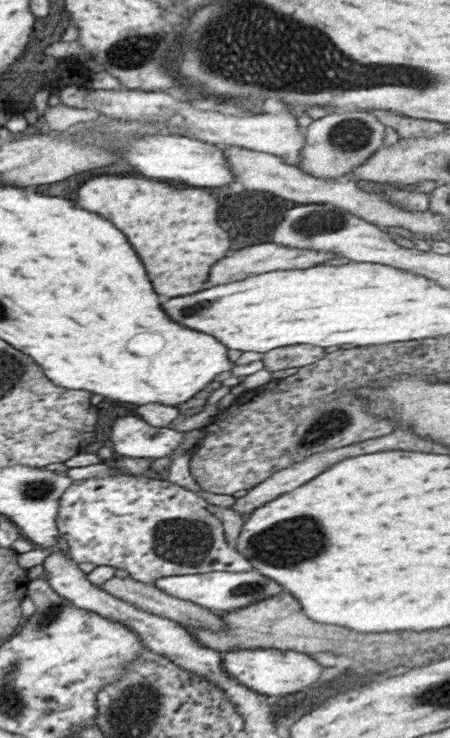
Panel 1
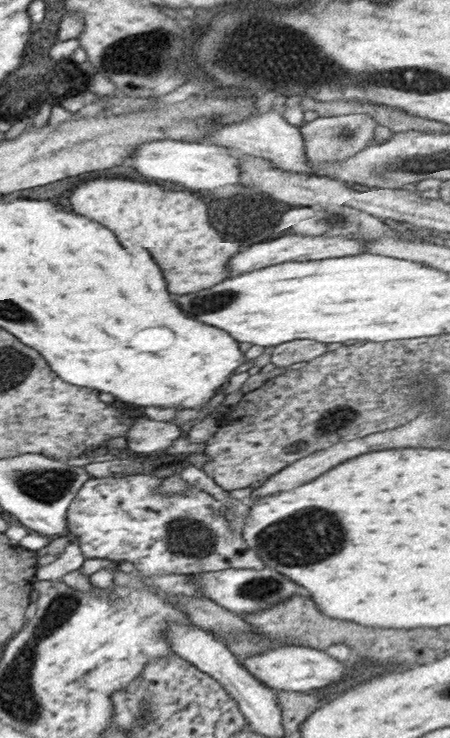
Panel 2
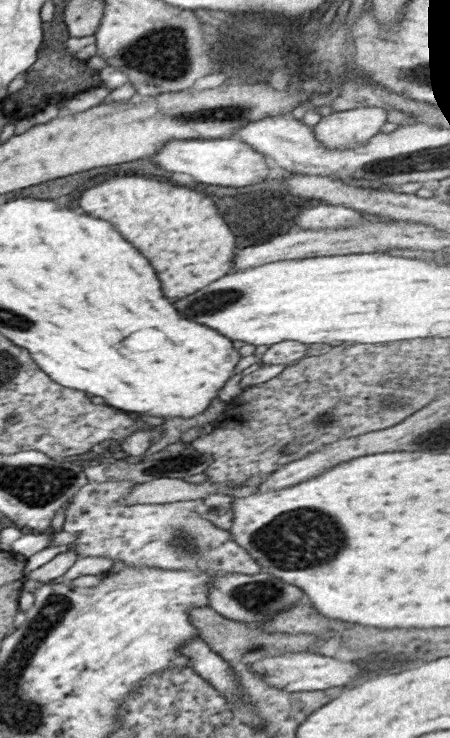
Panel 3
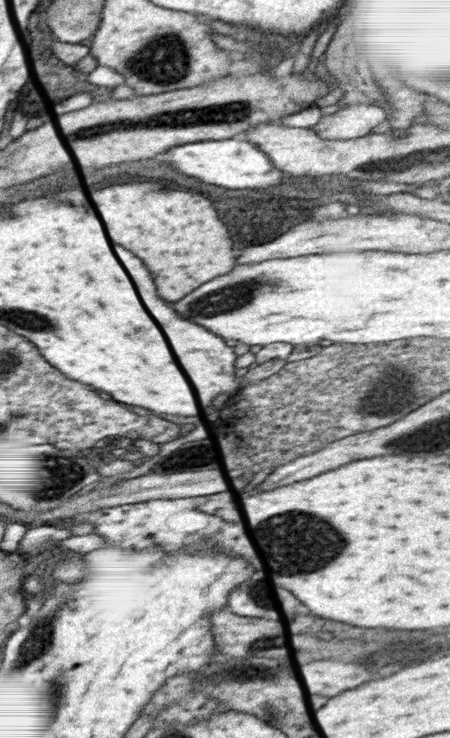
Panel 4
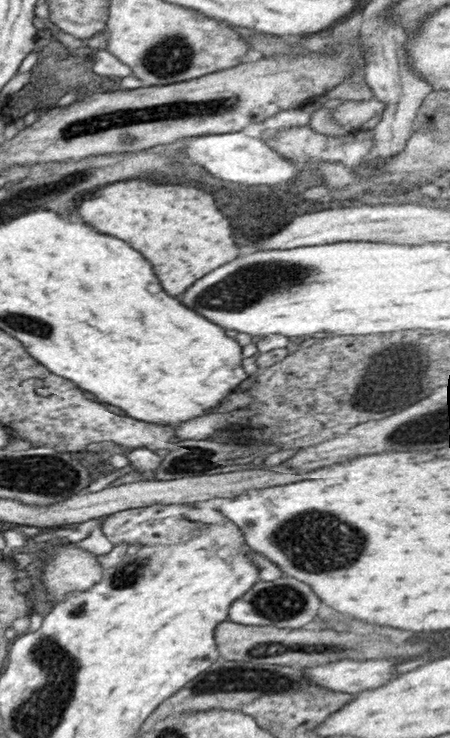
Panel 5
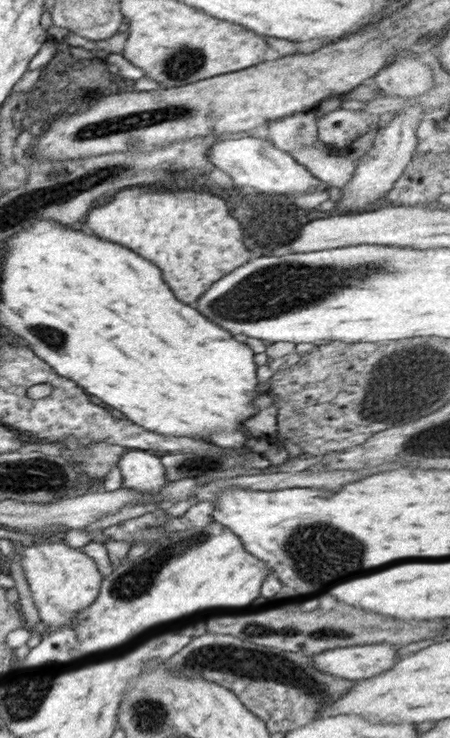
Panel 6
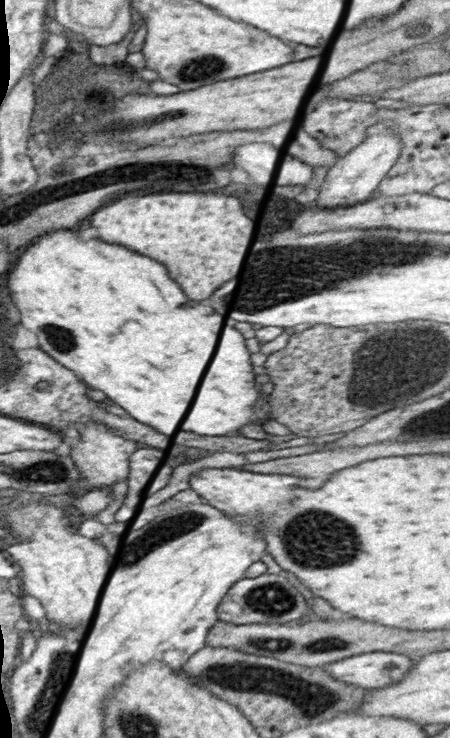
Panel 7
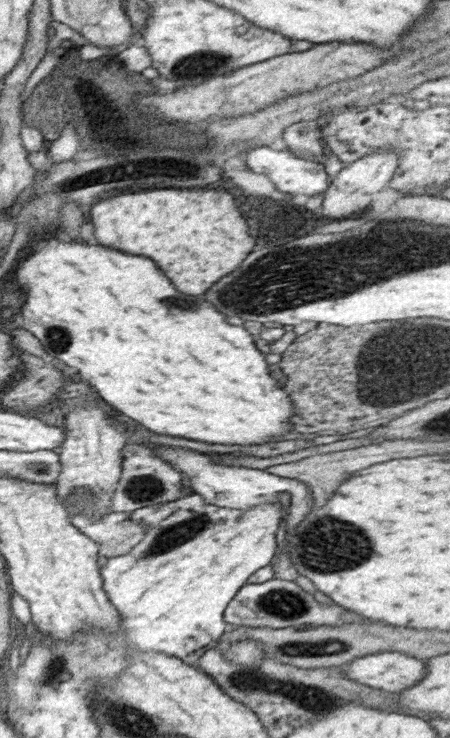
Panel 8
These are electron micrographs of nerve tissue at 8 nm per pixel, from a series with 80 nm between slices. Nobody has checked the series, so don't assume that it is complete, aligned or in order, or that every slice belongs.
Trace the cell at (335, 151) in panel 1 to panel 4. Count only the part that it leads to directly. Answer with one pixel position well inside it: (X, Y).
(357, 121)

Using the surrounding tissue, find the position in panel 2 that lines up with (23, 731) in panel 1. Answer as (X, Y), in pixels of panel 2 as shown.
(32, 728)

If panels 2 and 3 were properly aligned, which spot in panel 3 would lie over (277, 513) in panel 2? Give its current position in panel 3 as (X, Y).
(268, 516)

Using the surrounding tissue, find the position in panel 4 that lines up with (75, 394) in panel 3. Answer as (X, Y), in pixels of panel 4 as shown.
(83, 391)

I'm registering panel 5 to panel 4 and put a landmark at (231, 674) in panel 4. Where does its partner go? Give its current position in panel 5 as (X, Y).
(229, 680)

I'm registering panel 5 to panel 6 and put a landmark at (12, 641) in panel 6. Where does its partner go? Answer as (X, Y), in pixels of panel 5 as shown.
(14, 626)

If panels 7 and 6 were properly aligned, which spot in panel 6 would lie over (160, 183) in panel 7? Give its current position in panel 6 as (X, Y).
(152, 182)

